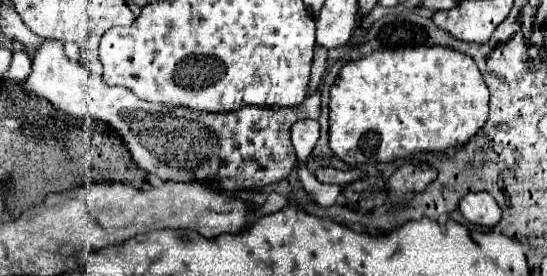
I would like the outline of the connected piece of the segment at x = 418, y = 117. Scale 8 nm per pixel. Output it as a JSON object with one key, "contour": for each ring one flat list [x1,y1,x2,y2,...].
{"contour":[[406,47,406,49,382,49,382,51,372,51,370,55,358,59,358,61,350,61,348,65,344,65,340,69,340,75,336,79,336,83,330,89,330,149,334,151,336,157,340,157,342,161,346,161,348,165,358,165,358,163,392,163,396,159,404,159,410,157,412,153,418,151,446,151,458,145,466,145,488,121,488,105,490,101,490,93,488,87,482,79,482,73,478,71,476,63,472,57,464,55,464,53,456,53,452,49,436,49,436,47]]}

